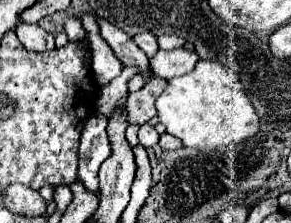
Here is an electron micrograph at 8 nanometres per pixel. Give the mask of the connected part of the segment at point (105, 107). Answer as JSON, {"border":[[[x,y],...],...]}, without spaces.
{"border":[[[130,67],[123,69],[120,76],[101,88],[96,107],[97,111],[107,119],[112,115],[112,110],[119,99],[128,94],[127,82],[132,75],[136,75],[136,69],[130,69]]]}

